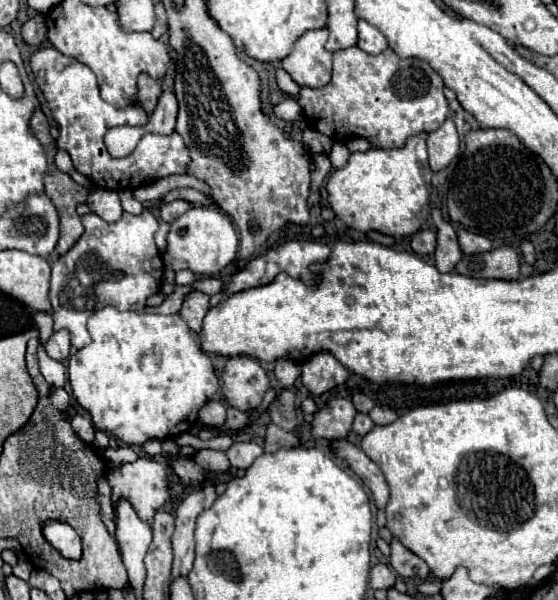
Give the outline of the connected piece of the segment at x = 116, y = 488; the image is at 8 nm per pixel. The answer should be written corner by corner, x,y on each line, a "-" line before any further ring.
139,456
131,464
121,464
121,466
109,468
107,482
111,486
113,510
115,510
115,500
119,500
119,496
127,496
127,500
131,500
131,504
135,504
135,512
139,512
139,516
143,516
143,520
147,520
147,524
151,524
155,512
159,508
163,508
171,498
173,476
175,476
175,472
171,466
167,466
167,462
157,460
157,458
147,458
147,456

